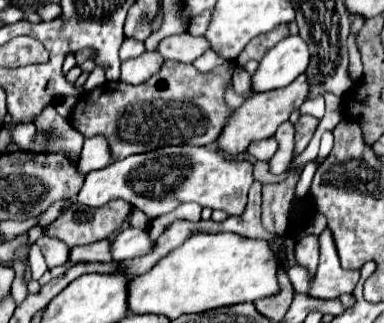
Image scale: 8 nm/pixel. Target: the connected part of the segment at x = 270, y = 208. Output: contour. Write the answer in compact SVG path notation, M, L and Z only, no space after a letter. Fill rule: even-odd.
M286 169L286 181L274 183L274 185L264 185L262 189L262 225L268 231L282 231L286 227L284 213L290 209L290 203L294 199L296 183L300 179L302 169Z

